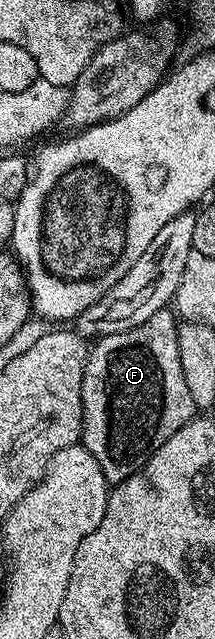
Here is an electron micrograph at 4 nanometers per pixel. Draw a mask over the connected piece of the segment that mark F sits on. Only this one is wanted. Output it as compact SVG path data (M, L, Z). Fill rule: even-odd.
M169 307L152 314L148 322L140 322L132 330L103 336L89 349L82 379L82 439L81 443L96 458L107 485L113 486L136 474L184 426L195 419L196 409L192 394L184 382L184 366L180 366L178 325L175 313Z

